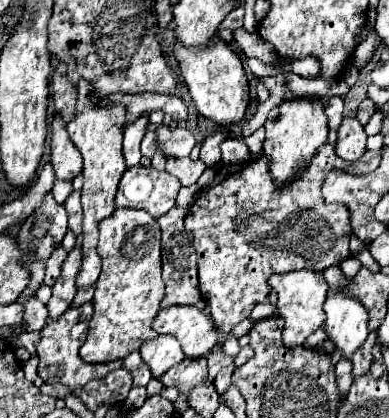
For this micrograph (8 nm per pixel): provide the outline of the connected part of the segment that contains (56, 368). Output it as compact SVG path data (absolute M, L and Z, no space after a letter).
M85 303L79 307L69 307L73 311L67 311L65 315L61 315L55 321L47 321L47 325L41 329L41 339L39 339L39 377L43 377L45 381L59 381L63 385L69 385L71 389L83 387L85 383L89 383L91 379L103 379L109 371L117 369L123 365L121 359L111 361L111 363L99 363L99 365L91 365L85 363L79 357L79 349L85 341L87 335L87 327L89 321L93 317L93 303Z

